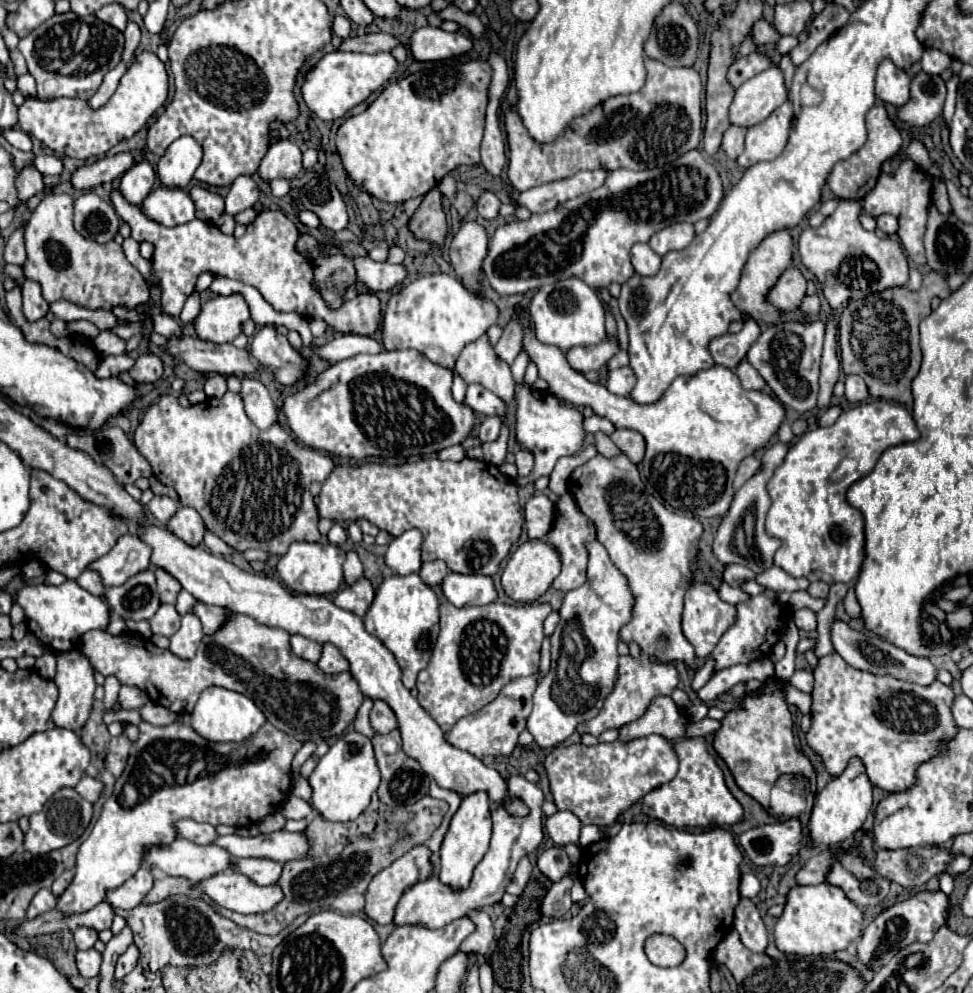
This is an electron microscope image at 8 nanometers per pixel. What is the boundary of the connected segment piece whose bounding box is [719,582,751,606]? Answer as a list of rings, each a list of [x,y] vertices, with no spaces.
[[[721,584],[721,588],[719,588],[719,596],[723,596],[723,600],[725,602],[729,602],[729,604],[733,604],[733,606],[737,606],[739,602],[745,602],[745,600],[749,600],[751,596],[747,594],[747,592],[743,592],[741,588],[731,588],[729,584]]]

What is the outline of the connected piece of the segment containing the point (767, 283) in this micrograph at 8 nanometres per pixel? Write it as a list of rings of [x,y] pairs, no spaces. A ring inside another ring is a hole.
[[[777,230],[773,234],[769,234],[765,240],[761,240],[761,244],[749,254],[747,258],[747,264],[741,272],[741,282],[737,286],[737,290],[731,294],[731,300],[733,304],[741,310],[741,312],[747,312],[749,316],[753,316],[757,322],[765,322],[765,324],[773,324],[781,312],[777,312],[773,306],[769,306],[765,302],[765,294],[769,292],[769,288],[777,282],[777,278],[781,276],[781,272],[785,268],[791,266],[791,260],[793,260],[793,254],[791,254],[791,236],[787,230]]]

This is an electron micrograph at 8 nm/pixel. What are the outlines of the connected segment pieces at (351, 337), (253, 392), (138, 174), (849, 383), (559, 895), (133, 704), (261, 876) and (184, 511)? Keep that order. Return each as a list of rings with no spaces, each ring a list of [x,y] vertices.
[[[341,334],[329,344],[319,348],[319,356],[327,358],[329,362],[341,362],[345,358],[351,358],[355,354],[377,354],[381,352],[381,344],[373,340],[371,336],[361,334]]]
[[[251,376],[241,378],[241,398],[245,402],[247,416],[261,428],[269,428],[277,422],[277,408],[267,392],[267,388]]]
[[[143,160],[143,162],[135,164],[133,168],[129,168],[129,170],[123,174],[119,190],[121,190],[121,194],[123,194],[129,202],[141,204],[141,202],[145,200],[145,196],[151,192],[153,184],[155,184],[155,178],[157,178],[157,176],[155,176],[153,166],[151,166],[147,160]]]
[[[849,374],[845,380],[845,398],[849,402],[863,402],[863,400],[867,400],[867,396],[869,396],[869,392],[867,392],[863,378]]]
[[[567,874],[567,876],[563,876],[559,882],[555,882],[555,884],[549,888],[549,892],[545,894],[543,904],[541,904],[541,912],[543,912],[545,916],[561,918],[563,914],[569,912],[569,908],[571,908],[571,904],[573,904],[569,892],[571,892],[571,886],[575,884],[575,880],[577,880],[575,874]]]
[[[121,686],[119,704],[123,710],[139,710],[147,702],[149,702],[149,696],[145,690],[135,688],[135,686]]]
[[[235,858],[233,870],[239,874],[245,874],[249,880],[253,880],[259,886],[275,884],[281,876],[283,864],[267,860],[267,858]]]
[[[179,506],[179,510],[167,522],[167,530],[171,530],[183,542],[187,542],[191,546],[199,546],[203,542],[205,524],[203,524],[203,520],[195,508]]]

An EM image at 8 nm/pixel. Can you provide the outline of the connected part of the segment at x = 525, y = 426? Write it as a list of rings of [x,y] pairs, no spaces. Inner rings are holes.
[[[521,386],[521,390],[515,394],[515,404],[517,442],[535,454],[535,480],[541,476],[549,476],[561,456],[573,456],[575,452],[579,452],[585,438],[585,430],[583,414],[577,408],[557,400],[551,392],[539,392],[531,386]]]

